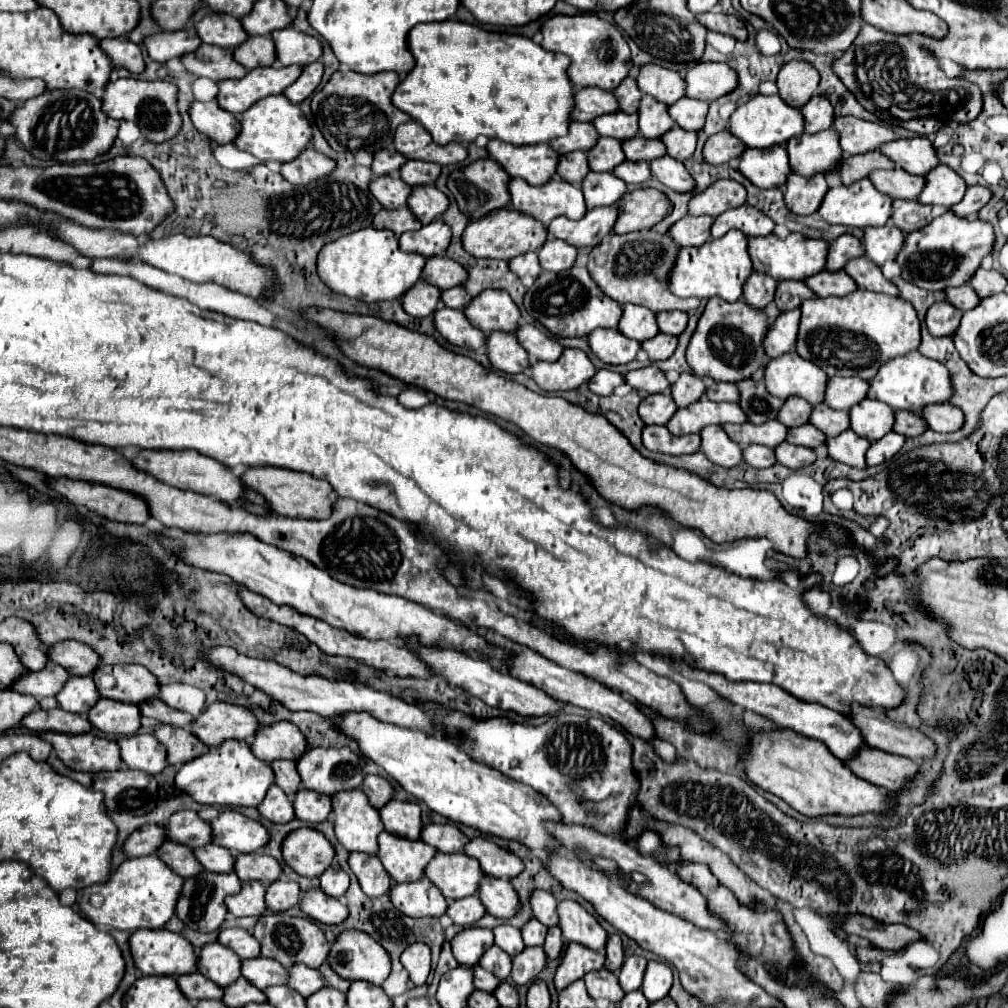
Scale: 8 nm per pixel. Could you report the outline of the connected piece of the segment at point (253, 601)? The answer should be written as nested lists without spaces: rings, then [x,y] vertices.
[[[239,587],[239,599],[245,603],[245,607],[253,613],[253,615],[259,615],[263,619],[271,619],[275,623],[281,623],[285,627],[291,627],[299,633],[303,633],[311,643],[315,643],[321,651],[325,651],[327,655],[345,655],[345,657],[351,657],[351,659],[357,659],[357,661],[363,661],[375,669],[383,669],[383,671],[389,671],[389,673],[395,673],[395,675],[411,675],[411,677],[427,677],[429,675],[429,669],[411,653],[407,651],[405,647],[399,647],[395,643],[389,643],[389,641],[373,641],[373,639],[365,639],[365,637],[357,637],[349,631],[341,631],[337,627],[329,627],[327,623],[319,621],[319,619],[313,619],[309,615],[303,615],[299,611],[295,611],[293,607],[289,605],[275,605],[271,603],[269,599],[249,591],[247,587]]]

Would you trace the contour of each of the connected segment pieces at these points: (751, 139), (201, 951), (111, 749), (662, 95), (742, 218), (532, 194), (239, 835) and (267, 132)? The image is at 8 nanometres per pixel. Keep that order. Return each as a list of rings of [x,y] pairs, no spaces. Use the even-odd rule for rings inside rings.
[[[753,95],[743,105],[739,105],[731,119],[729,119],[729,131],[739,137],[747,147],[755,149],[767,149],[771,145],[783,145],[787,139],[803,133],[803,117],[799,115],[799,109],[789,107],[779,95]]]
[[[207,943],[197,949],[197,971],[221,987],[227,987],[241,975],[241,961],[221,943]]]
[[[47,731],[39,735],[43,741],[53,745],[57,757],[73,771],[113,771],[121,767],[119,747],[115,741],[97,737],[91,733],[67,735]]]
[[[641,65],[639,75],[637,75],[637,85],[643,93],[651,95],[653,99],[669,105],[675,103],[685,95],[683,91],[683,77],[677,71],[671,71],[661,65]]]
[[[741,205],[741,207],[729,209],[721,213],[719,217],[715,217],[711,225],[711,237],[719,239],[729,229],[739,229],[747,237],[759,237],[759,235],[769,235],[773,227],[775,223],[765,213],[761,213],[757,207]]]
[[[511,179],[509,195],[513,209],[531,215],[545,227],[559,215],[581,219],[587,211],[581,189],[563,179],[551,179],[545,185],[529,185],[523,179]]]
[[[233,809],[221,811],[211,821],[211,829],[213,829],[211,841],[215,845],[221,845],[221,847],[229,849],[233,855],[255,853],[269,839],[267,829],[259,821],[253,821],[253,819],[241,815]]]
[[[269,95],[253,103],[241,115],[241,129],[233,139],[233,143],[241,151],[247,151],[253,157],[257,157],[261,163],[265,161],[287,163],[289,159],[295,159],[301,153],[301,149],[305,149],[309,139],[311,139],[311,125],[303,115],[303,111],[291,101],[287,101],[283,95]]]

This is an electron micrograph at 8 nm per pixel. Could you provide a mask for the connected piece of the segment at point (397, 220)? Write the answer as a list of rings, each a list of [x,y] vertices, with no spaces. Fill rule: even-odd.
[[[383,207],[373,217],[373,227],[377,227],[377,229],[391,229],[395,235],[401,235],[405,231],[419,229],[421,223],[417,221],[417,217],[407,207],[399,207],[399,209],[385,209]]]

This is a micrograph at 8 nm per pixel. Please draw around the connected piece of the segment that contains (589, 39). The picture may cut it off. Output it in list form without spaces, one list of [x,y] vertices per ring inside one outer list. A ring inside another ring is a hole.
[[[597,13],[553,15],[541,25],[541,35],[543,35],[541,45],[547,51],[565,53],[571,59],[567,73],[575,89],[601,87],[609,91],[617,87],[617,83],[621,83],[621,79],[625,79],[629,69],[633,67],[629,45],[623,33],[613,23],[601,19]]]

